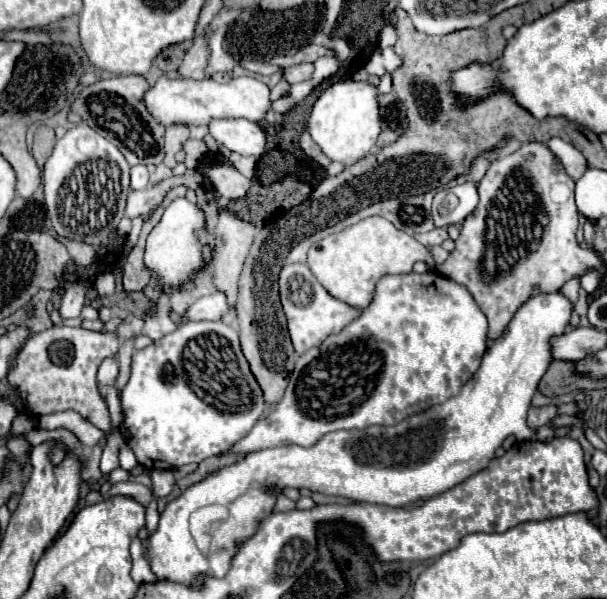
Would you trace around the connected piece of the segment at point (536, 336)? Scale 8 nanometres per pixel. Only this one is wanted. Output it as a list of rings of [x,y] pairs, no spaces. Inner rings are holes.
[[[538,293],[532,295],[520,309],[514,313],[512,321],[504,329],[504,333],[494,339],[482,357],[480,369],[474,373],[474,377],[462,387],[462,391],[448,399],[444,405],[430,407],[428,411],[408,417],[406,421],[398,425],[374,425],[368,429],[352,429],[352,431],[332,431],[326,433],[316,445],[304,449],[298,445],[284,445],[274,449],[262,449],[246,455],[246,459],[224,467],[212,475],[208,475],[204,481],[190,485],[178,499],[170,501],[160,515],[160,523],[156,533],[148,539],[148,557],[152,571],[156,579],[170,579],[178,583],[198,583],[200,573],[208,573],[214,577],[224,577],[230,561],[236,553],[236,545],[244,539],[248,539],[260,525],[264,517],[268,517],[274,509],[274,491],[282,487],[304,487],[310,491],[326,493],[326,495],[340,495],[362,503],[376,503],[376,505],[388,505],[388,507],[402,507],[420,499],[436,497],[460,481],[476,475],[480,469],[484,469],[496,449],[504,443],[508,435],[514,435],[518,442],[547,441],[555,437],[555,430],[549,425],[541,428],[530,428],[526,425],[526,413],[530,407],[530,401],[538,389],[540,379],[548,371],[550,363],[554,361],[550,351],[552,337],[558,337],[566,331],[568,321],[572,315],[572,303],[562,293]],[[216,507],[212,515],[212,527],[206,523],[206,535],[200,537],[198,531],[194,531],[194,525],[190,523],[194,513],[200,509]]]

